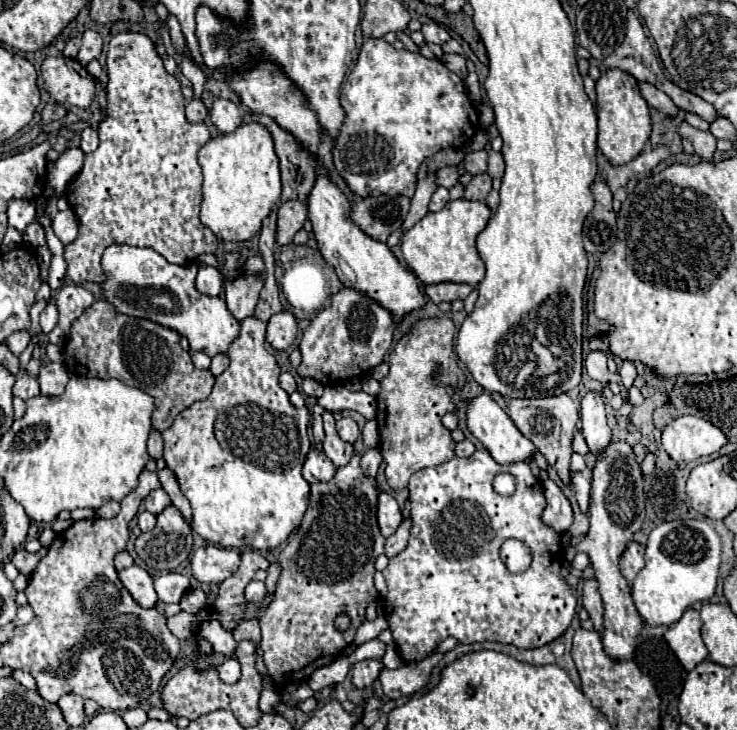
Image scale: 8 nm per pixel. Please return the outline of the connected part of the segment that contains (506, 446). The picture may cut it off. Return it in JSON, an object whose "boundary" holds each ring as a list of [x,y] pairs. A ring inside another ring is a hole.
{"boundary":[[[480,395],[476,399],[472,399],[468,403],[468,429],[472,431],[472,435],[490,451],[490,455],[500,463],[500,465],[510,465],[510,463],[530,463],[532,455],[536,453],[536,447],[532,445],[530,439],[526,439],[516,425],[512,423],[512,419],[506,415],[506,411],[502,407],[498,407],[498,403],[490,397],[490,395]]]}

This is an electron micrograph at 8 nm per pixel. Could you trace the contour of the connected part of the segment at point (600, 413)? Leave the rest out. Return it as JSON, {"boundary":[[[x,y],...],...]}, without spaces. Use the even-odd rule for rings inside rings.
{"boundary":[[[586,393],[580,401],[580,419],[582,419],[582,435],[590,447],[586,455],[586,465],[592,469],[596,463],[596,453],[604,451],[612,441],[610,427],[606,423],[604,401],[600,393]]]}

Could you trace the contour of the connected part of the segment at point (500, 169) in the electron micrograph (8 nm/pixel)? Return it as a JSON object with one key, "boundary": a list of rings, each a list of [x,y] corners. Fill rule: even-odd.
{"boundary":[[[488,149],[488,175],[490,177],[502,177],[504,175],[504,159],[502,153]]]}

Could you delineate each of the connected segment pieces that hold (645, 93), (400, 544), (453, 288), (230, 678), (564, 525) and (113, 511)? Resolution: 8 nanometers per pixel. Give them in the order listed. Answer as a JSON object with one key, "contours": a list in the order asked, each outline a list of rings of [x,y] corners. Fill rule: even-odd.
{"contours":[[[[638,83],[638,87],[640,87],[640,93],[650,107],[656,107],[656,109],[668,113],[668,115],[678,113],[678,107],[674,107],[672,99],[664,91],[658,91],[658,87],[654,87],[652,83]]],[[[404,519],[402,525],[398,527],[398,531],[386,539],[386,557],[388,559],[392,559],[394,555],[398,555],[400,551],[406,549],[408,535],[410,535],[410,519]]],[[[436,283],[436,285],[426,285],[426,295],[434,303],[442,301],[454,301],[454,299],[464,299],[468,293],[472,293],[472,285],[466,283]]],[[[226,659],[226,661],[220,665],[218,673],[220,673],[220,679],[222,679],[224,683],[236,683],[236,681],[240,679],[240,663],[238,663],[236,659]]],[[[544,481],[544,495],[546,495],[546,507],[542,511],[542,521],[552,527],[554,531],[562,533],[570,529],[572,525],[572,507],[560,487],[554,481]]],[[[108,501],[108,503],[104,503],[102,507],[96,509],[96,517],[110,519],[110,517],[118,515],[118,511],[120,511],[120,503],[118,503],[118,501]]]]}

